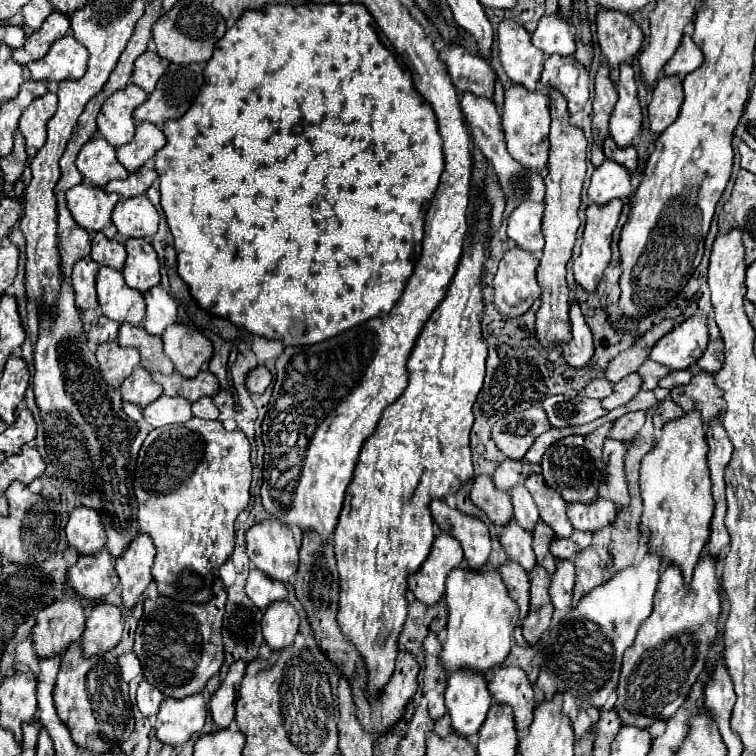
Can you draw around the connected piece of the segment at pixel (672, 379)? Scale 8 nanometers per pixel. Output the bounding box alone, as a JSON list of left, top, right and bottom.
[659,369,693,389]

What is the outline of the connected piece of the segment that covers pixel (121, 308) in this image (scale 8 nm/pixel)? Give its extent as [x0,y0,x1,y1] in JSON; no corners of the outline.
[97,267,145,325]

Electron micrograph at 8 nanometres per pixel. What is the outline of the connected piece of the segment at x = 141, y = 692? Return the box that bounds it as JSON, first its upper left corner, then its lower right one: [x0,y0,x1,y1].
[137,679,163,717]

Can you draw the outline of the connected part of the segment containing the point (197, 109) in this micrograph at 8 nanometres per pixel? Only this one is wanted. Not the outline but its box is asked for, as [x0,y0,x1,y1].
[155,3,445,346]

